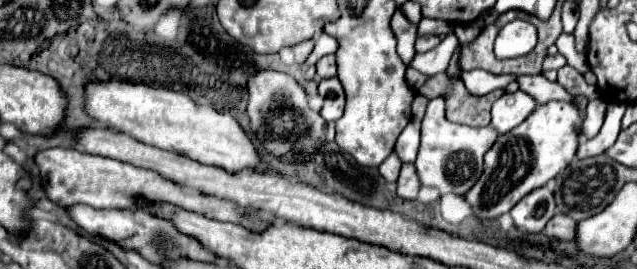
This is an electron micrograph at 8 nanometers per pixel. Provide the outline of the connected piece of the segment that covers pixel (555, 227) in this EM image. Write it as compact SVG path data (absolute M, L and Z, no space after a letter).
M555 214L547 226L545 226L545 232L557 240L573 240L577 238L577 222L575 220L569 220L569 216L561 216L561 214Z

